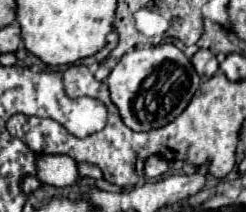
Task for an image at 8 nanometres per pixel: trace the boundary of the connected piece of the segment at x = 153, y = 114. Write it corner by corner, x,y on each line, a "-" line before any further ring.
159,44
127,52
111,70
105,82
125,126
135,132
147,132
169,124
187,108
199,88
201,76
195,72
191,60
187,60
187,56
177,46

